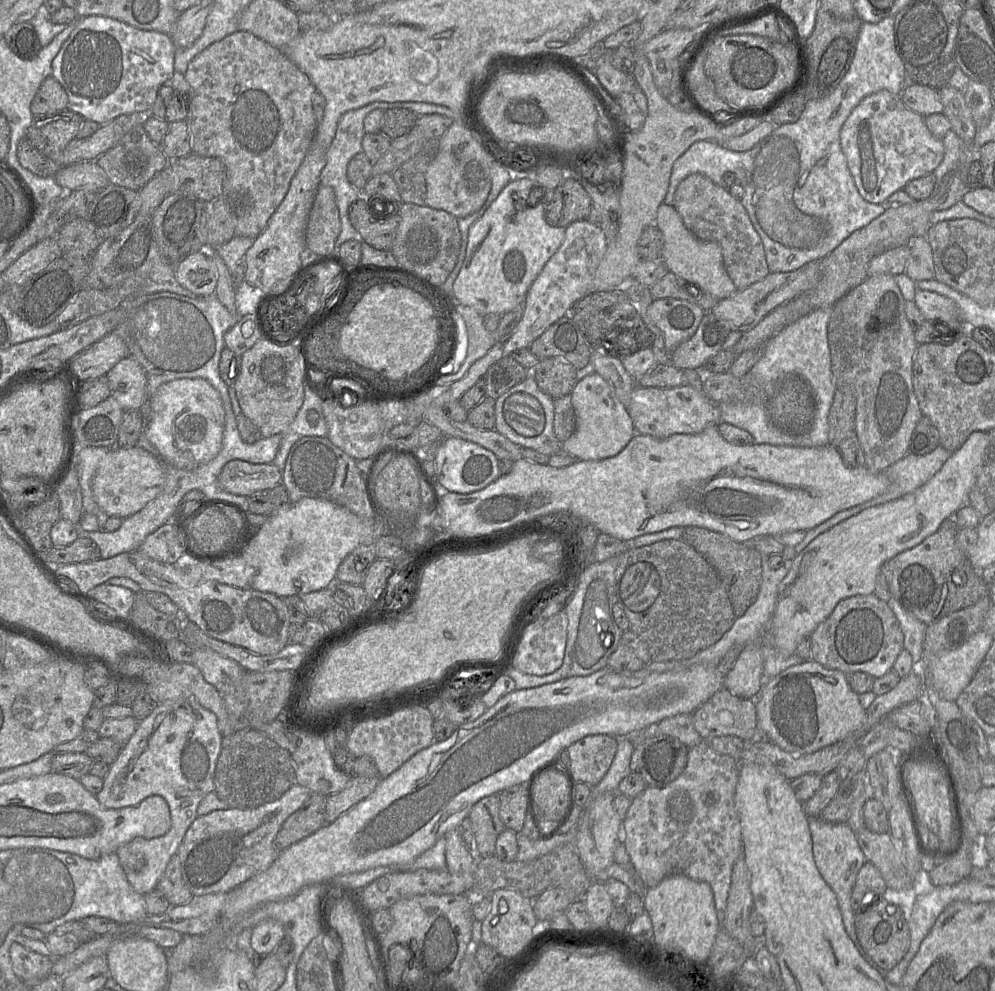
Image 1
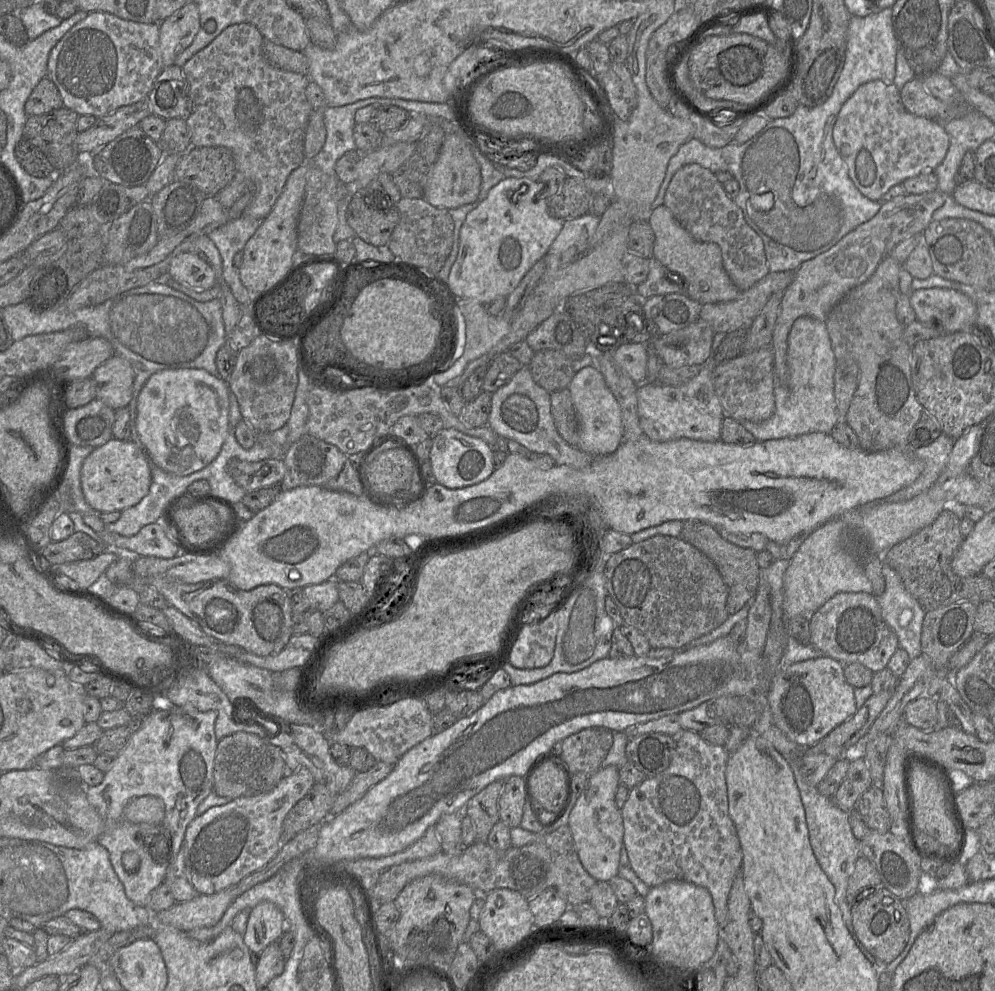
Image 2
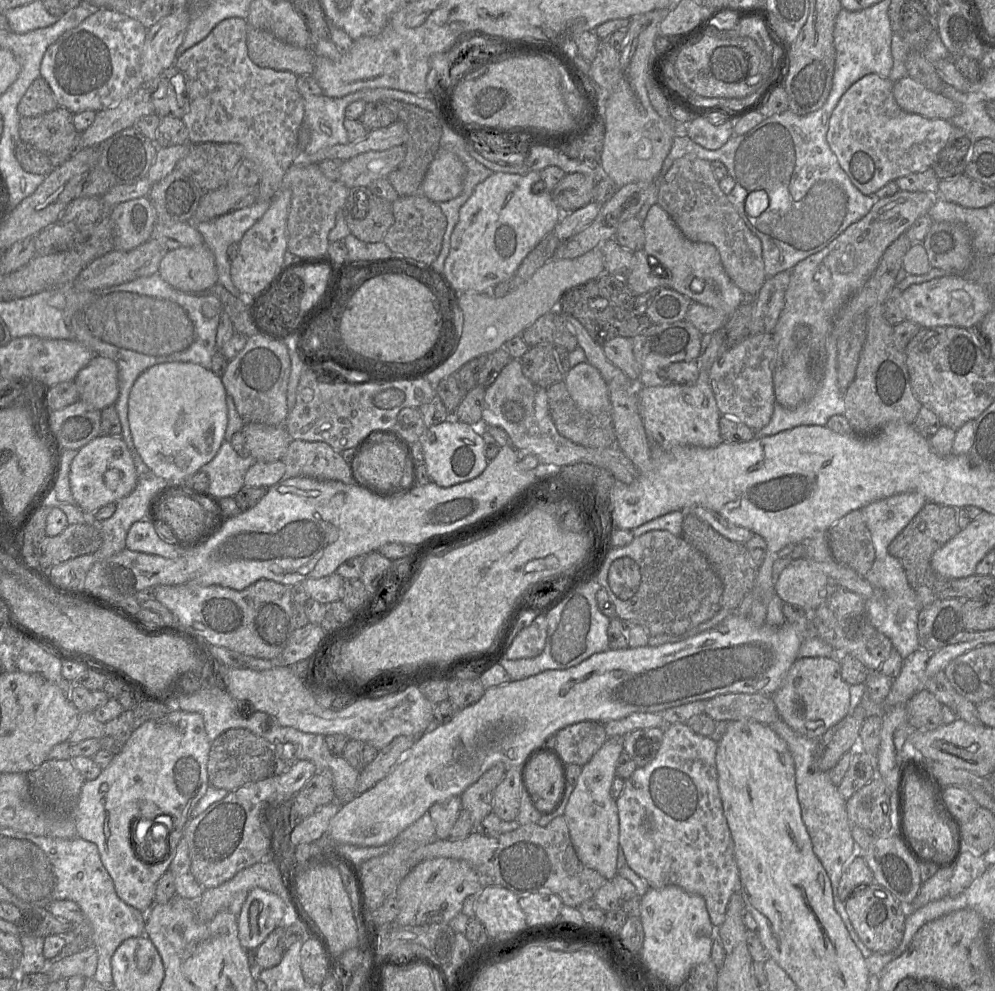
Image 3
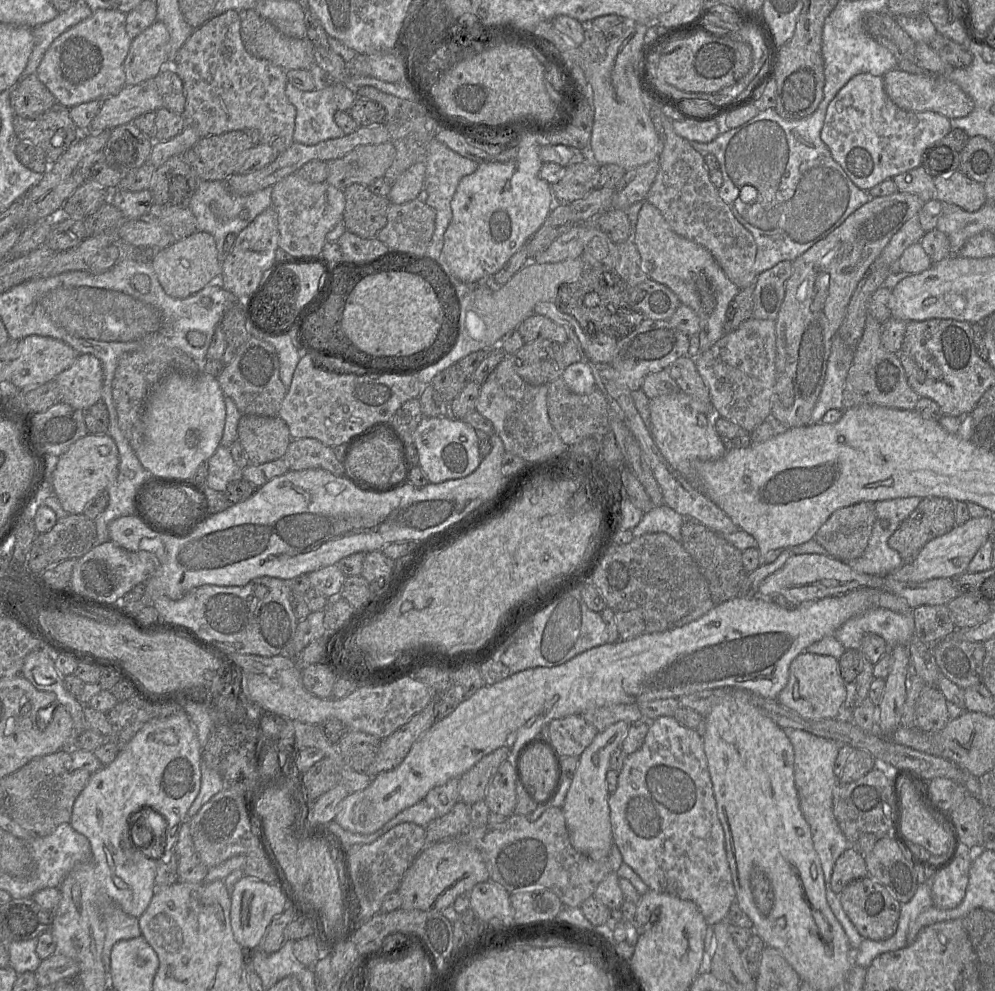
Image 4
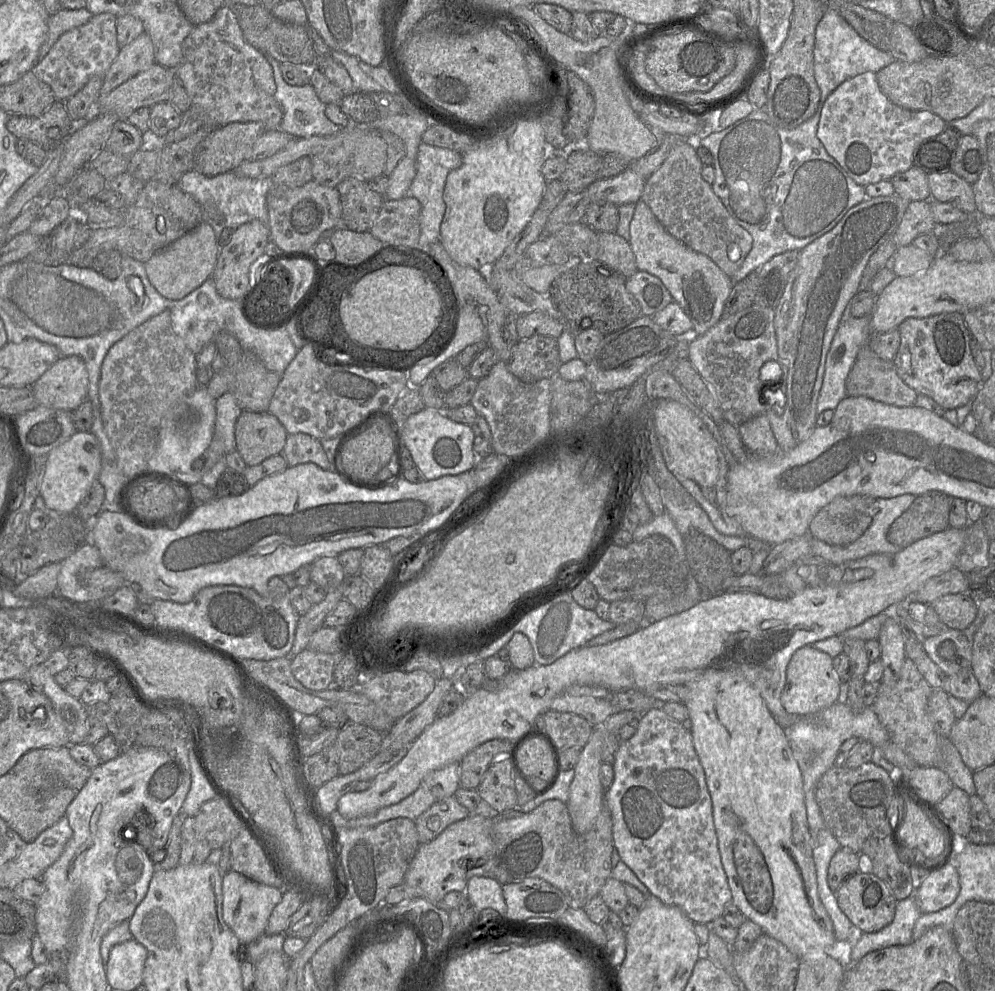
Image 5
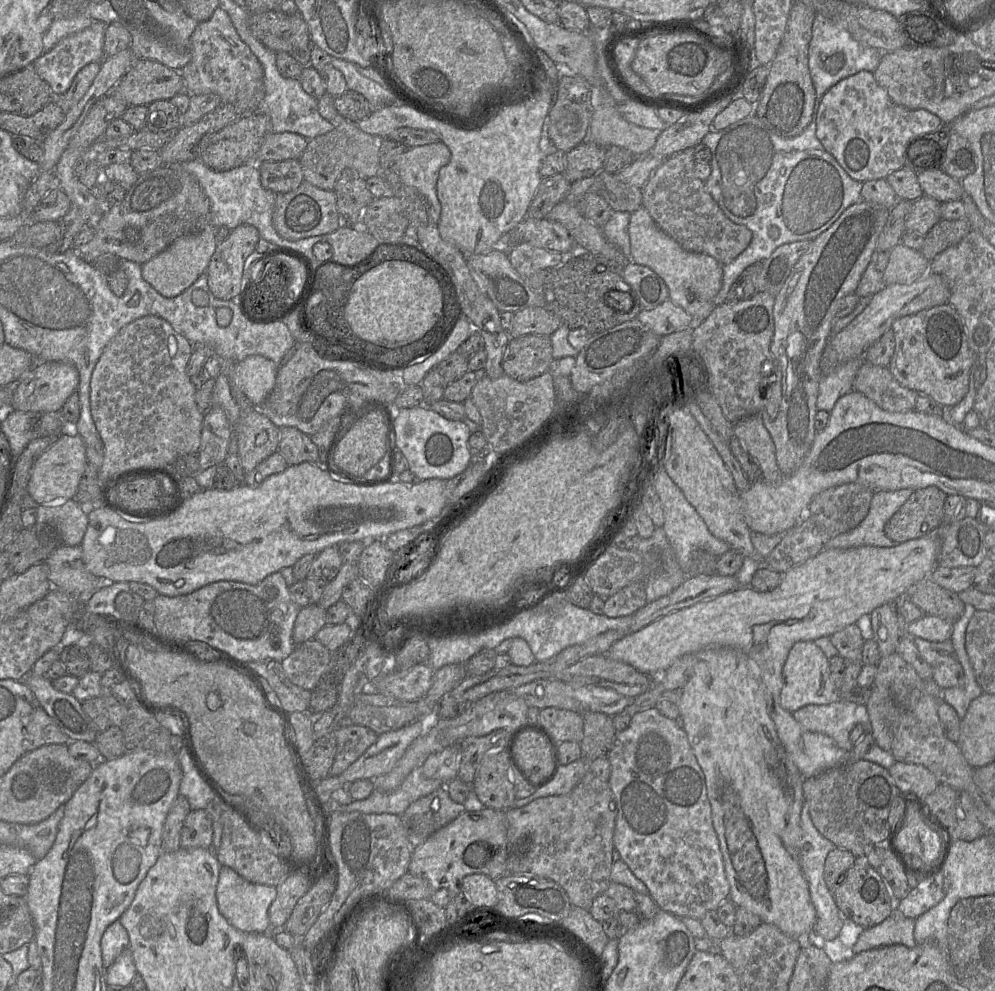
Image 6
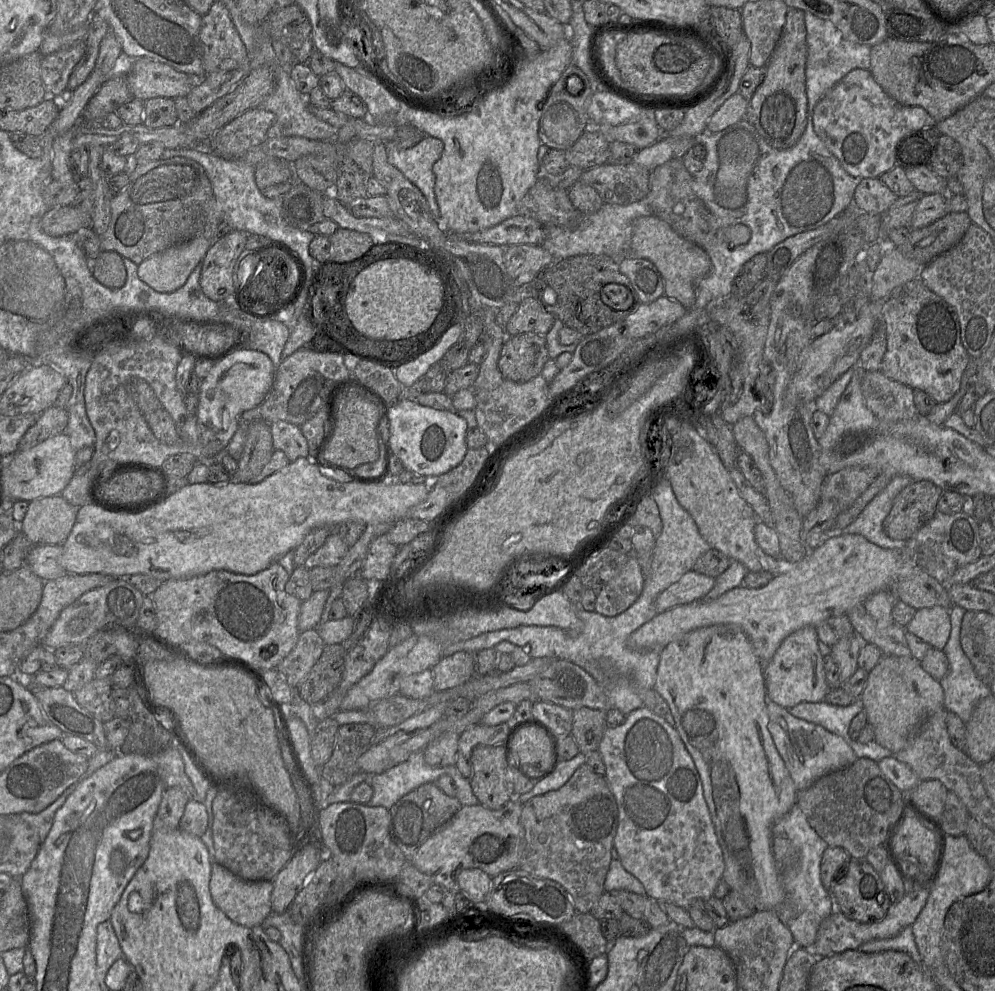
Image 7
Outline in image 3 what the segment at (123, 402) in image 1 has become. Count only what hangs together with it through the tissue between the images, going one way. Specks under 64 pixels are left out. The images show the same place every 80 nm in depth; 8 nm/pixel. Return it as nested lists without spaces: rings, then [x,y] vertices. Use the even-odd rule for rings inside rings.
[[[93,357],[78,372],[74,382],[80,400],[97,410],[113,406],[119,395],[118,367],[107,357]]]

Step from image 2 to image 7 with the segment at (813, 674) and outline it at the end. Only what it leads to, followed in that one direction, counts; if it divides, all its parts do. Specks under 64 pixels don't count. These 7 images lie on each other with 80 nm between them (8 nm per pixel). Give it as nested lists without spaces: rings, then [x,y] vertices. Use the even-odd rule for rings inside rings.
[[[805,626],[788,635],[769,663],[764,665],[767,696],[779,706],[791,708],[801,702],[822,702],[830,691],[815,626]]]

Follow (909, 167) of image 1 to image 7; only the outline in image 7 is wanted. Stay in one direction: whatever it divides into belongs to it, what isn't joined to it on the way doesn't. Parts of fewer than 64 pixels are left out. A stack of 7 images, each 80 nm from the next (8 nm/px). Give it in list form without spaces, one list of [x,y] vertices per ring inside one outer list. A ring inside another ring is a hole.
[[[856,68],[834,85],[816,105],[813,114],[815,133],[853,177],[879,178],[896,166],[896,145],[913,130],[935,127],[935,119],[922,107],[900,104],[875,81],[870,70]]]

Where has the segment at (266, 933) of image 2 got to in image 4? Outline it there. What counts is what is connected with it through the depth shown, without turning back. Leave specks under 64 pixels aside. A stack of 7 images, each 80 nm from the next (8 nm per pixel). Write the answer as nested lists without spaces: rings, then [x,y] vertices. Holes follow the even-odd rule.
[[[240,877],[230,890],[230,921],[235,940],[245,950],[257,950],[272,920],[290,904],[276,883],[266,883],[258,878]]]

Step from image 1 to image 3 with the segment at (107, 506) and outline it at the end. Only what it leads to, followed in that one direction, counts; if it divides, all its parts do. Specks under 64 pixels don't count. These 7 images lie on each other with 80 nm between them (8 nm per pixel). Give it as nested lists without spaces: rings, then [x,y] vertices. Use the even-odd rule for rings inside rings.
[[[99,435],[77,450],[70,465],[70,487],[75,504],[85,513],[116,503],[129,495],[137,483],[133,458],[121,437]]]

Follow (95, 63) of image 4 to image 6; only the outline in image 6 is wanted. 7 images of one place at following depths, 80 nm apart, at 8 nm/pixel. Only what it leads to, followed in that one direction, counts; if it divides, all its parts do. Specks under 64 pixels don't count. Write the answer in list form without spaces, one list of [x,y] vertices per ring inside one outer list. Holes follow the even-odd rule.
[[[94,21],[88,28],[63,38],[51,50],[45,51],[34,61],[36,72],[49,84],[53,96],[62,97],[71,86],[76,74],[84,66],[103,61],[105,30],[105,24]]]

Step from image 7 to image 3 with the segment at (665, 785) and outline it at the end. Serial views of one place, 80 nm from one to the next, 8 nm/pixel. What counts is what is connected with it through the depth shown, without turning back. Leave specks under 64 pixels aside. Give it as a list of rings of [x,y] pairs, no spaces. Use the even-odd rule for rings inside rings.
[[[666,724],[656,757],[646,766],[637,767],[634,773],[625,780],[623,792],[616,799],[619,815],[619,845],[623,849],[627,865],[640,877],[647,881],[650,888],[662,888],[667,885],[676,885],[689,893],[702,896],[705,899],[707,911],[713,926],[719,927],[726,918],[726,910],[731,896],[740,891],[740,880],[737,863],[734,856],[733,840],[727,820],[724,815],[722,800],[718,786],[718,773],[716,766],[716,752],[718,743],[711,737],[695,733],[686,724]]]

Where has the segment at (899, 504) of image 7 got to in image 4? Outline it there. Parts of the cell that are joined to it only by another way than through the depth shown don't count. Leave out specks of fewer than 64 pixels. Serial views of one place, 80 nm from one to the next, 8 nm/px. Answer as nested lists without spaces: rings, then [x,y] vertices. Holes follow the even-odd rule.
[[[925,497],[921,499],[910,515],[900,523],[890,536],[888,544],[900,554],[904,563],[908,563],[916,558],[927,542],[951,531],[956,525],[953,501],[943,497]]]

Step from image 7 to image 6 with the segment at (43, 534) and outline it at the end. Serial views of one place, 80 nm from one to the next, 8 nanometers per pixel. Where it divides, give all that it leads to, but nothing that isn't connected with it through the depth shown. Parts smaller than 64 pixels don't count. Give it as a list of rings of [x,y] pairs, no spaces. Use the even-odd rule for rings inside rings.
[[[75,499],[57,506],[39,505],[36,525],[55,526],[64,545],[80,545],[88,525],[88,513],[92,509],[81,507]]]

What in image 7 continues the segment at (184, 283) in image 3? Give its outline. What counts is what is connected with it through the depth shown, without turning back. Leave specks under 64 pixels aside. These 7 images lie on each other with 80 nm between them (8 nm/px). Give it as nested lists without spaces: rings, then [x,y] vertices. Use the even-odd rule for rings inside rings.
[[[197,237],[167,248],[138,264],[139,278],[162,293],[184,285],[193,269],[203,261],[212,240]]]

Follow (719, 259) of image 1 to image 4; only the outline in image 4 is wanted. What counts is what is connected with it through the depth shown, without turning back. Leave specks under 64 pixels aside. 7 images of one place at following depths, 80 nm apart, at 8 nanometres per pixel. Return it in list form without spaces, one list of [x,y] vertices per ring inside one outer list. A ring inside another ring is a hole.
[[[643,202],[638,213],[633,242],[648,277],[668,287],[681,304],[697,314],[699,352],[710,349],[725,334],[726,312],[740,289],[728,279],[706,248],[676,234],[661,212],[649,202]]]

